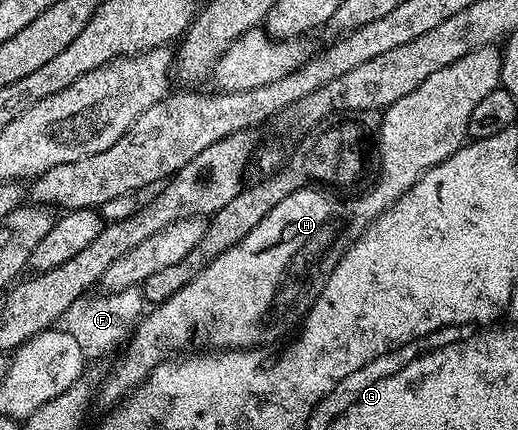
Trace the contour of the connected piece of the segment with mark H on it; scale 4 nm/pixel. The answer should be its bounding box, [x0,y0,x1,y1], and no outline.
[99,46,501,406]

